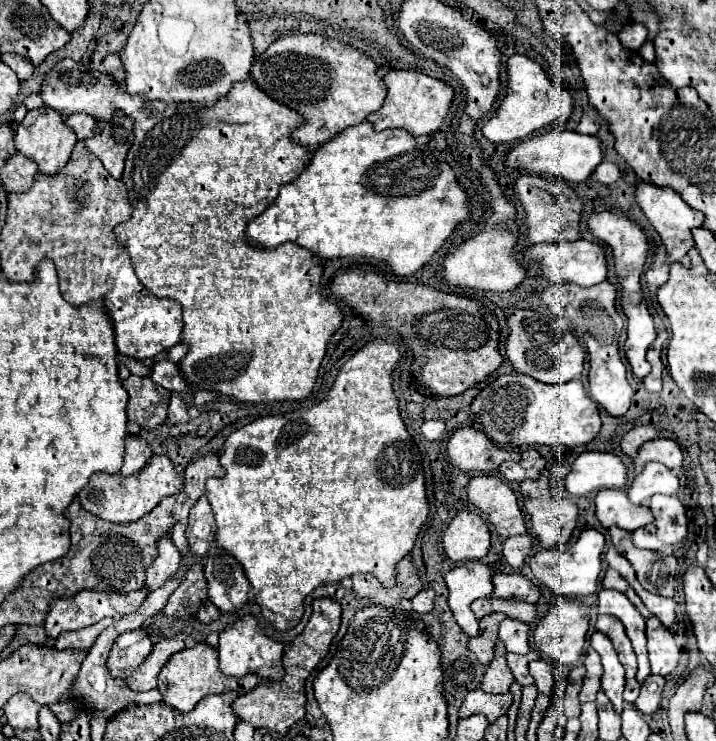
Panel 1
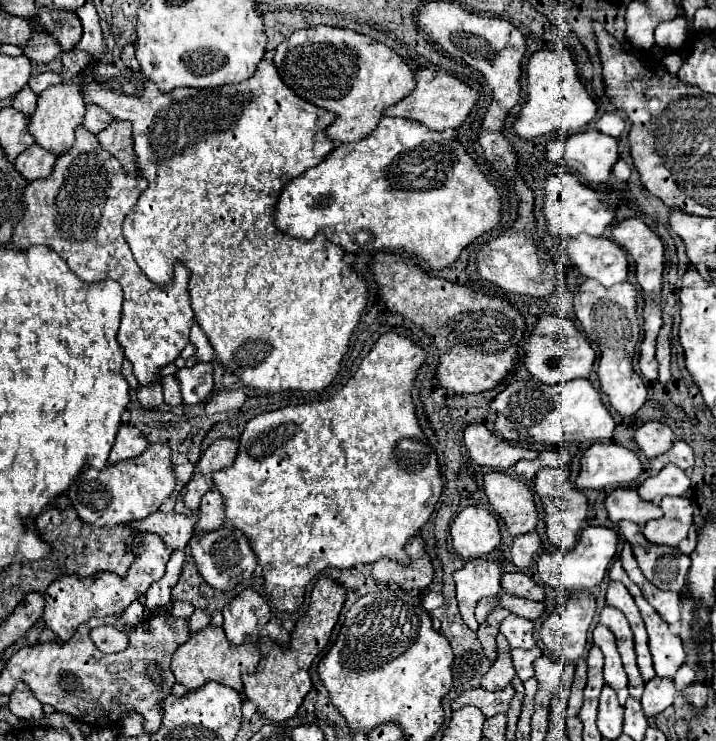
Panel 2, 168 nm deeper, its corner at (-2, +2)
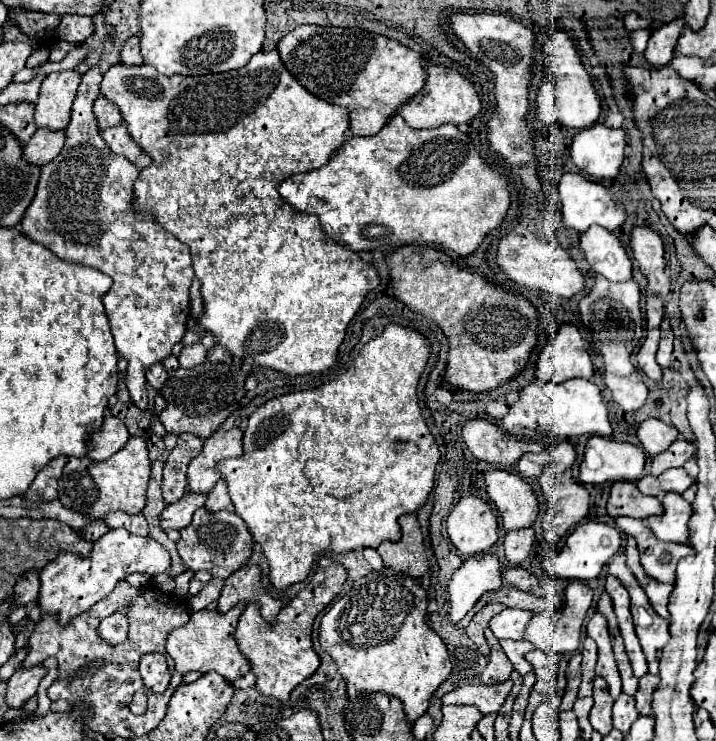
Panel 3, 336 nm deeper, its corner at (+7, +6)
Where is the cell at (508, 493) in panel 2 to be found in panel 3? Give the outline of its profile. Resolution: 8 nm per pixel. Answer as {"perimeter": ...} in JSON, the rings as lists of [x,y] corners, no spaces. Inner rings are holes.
{"perimeter":[[[491,470],[485,474],[485,484],[487,496],[495,504],[507,530],[533,526],[537,518],[537,498],[531,486],[519,474]]]}

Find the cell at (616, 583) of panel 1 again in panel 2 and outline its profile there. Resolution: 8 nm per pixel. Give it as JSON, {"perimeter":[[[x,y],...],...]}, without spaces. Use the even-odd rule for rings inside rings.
{"perimeter":[[[616,560],[614,566],[610,568],[610,580],[622,582],[628,588],[628,592],[632,594],[636,606],[640,608],[640,614],[642,614],[642,620],[644,620],[646,632],[648,632],[648,646],[650,646],[650,654],[652,654],[652,660],[654,660],[656,676],[674,678],[676,670],[684,664],[684,658],[686,658],[684,648],[682,648],[682,640],[670,632],[668,624],[646,602],[640,588],[624,572],[620,560]]]}

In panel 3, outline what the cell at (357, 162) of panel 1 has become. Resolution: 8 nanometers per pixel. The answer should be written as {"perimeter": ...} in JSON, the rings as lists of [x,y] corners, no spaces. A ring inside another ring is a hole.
{"perimeter":[[[393,114],[375,136],[353,136],[343,142],[321,168],[283,180],[279,194],[293,210],[319,216],[325,234],[353,252],[375,250],[379,246],[423,244],[447,248],[457,256],[469,256],[481,244],[483,236],[503,222],[509,210],[505,178],[481,160],[457,126],[443,124],[439,128],[415,130],[399,114]],[[367,226],[383,226],[387,234],[383,238],[365,238],[363,230]]]}

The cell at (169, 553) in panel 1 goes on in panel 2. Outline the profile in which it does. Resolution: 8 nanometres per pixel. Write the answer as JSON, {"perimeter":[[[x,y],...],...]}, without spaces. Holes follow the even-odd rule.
{"perimeter":[[[158,510],[144,520],[128,522],[128,526],[134,530],[158,532],[158,536],[162,536],[166,546],[170,546],[172,550],[180,550],[180,548],[186,548],[188,540],[192,538],[196,520],[198,520],[198,512],[192,512],[190,516],[186,516],[186,514],[176,514],[176,512],[164,514]]]}

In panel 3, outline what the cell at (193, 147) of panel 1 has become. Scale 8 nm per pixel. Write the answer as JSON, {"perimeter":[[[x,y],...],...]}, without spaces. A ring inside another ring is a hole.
{"perimeter":[[[259,52],[249,60],[249,64],[241,70],[223,72],[223,74],[207,74],[207,76],[161,76],[155,68],[139,64],[139,66],[125,66],[125,64],[113,64],[105,74],[101,82],[101,96],[109,98],[119,110],[127,124],[127,130],[131,138],[137,142],[137,146],[151,156],[151,166],[143,168],[133,192],[133,212],[151,216],[161,228],[165,228],[169,234],[173,234],[177,240],[185,242],[191,250],[193,258],[193,270],[195,276],[201,282],[201,296],[203,296],[203,314],[199,316],[199,324],[211,332],[221,346],[225,346],[231,356],[235,358],[251,358],[255,364],[263,368],[271,368],[283,374],[303,376],[303,374],[319,374],[333,366],[335,354],[343,342],[345,328],[351,322],[351,318],[359,312],[365,296],[379,284],[377,270],[363,262],[357,252],[351,252],[343,248],[341,244],[326,236],[319,226],[317,216],[305,216],[295,212],[289,204],[283,202],[283,198],[277,192],[277,186],[289,178],[291,174],[309,172],[313,168],[323,166],[333,150],[337,150],[345,142],[345,132],[349,128],[349,114],[347,108],[339,108],[333,104],[327,104],[325,100],[315,98],[309,94],[283,66],[279,52]]]}

